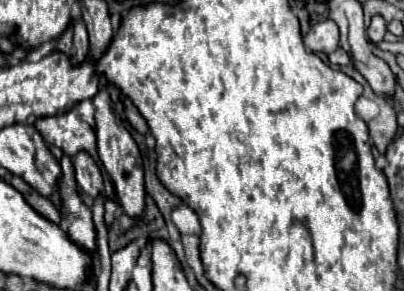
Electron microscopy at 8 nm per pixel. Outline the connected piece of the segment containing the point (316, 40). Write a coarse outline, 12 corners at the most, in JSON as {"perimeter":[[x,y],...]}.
{"perimeter":[[317,23],[303,37],[313,53],[333,53],[339,47],[339,27]]}

